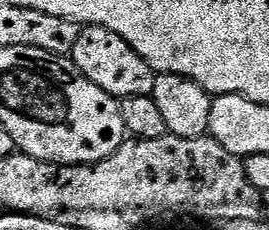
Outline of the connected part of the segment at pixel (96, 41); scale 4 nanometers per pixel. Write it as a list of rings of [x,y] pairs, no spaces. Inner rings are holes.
[[[82,28],[71,57],[79,72],[83,72],[91,84],[99,84],[99,88],[103,88],[103,92],[113,98],[120,100],[131,96],[150,96],[153,93],[157,71],[147,64],[147,60],[143,60],[143,56],[139,56],[139,52],[135,52],[135,48],[131,48],[131,44],[127,44],[127,40],[123,40],[123,36],[115,36],[115,32],[107,28]]]

